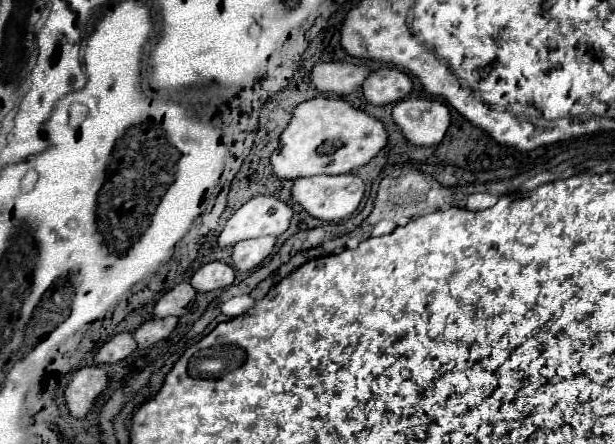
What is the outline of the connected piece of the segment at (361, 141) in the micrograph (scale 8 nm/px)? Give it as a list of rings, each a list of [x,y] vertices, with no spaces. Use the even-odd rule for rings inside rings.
[[[318,96],[294,108],[288,126],[280,132],[278,148],[276,152],[272,152],[270,164],[274,176],[280,180],[296,180],[302,176],[318,176],[318,174],[356,172],[384,148],[386,140],[388,136],[382,122],[352,108],[346,100]],[[326,140],[338,144],[338,148],[330,156],[322,156],[316,152],[316,148]]]

